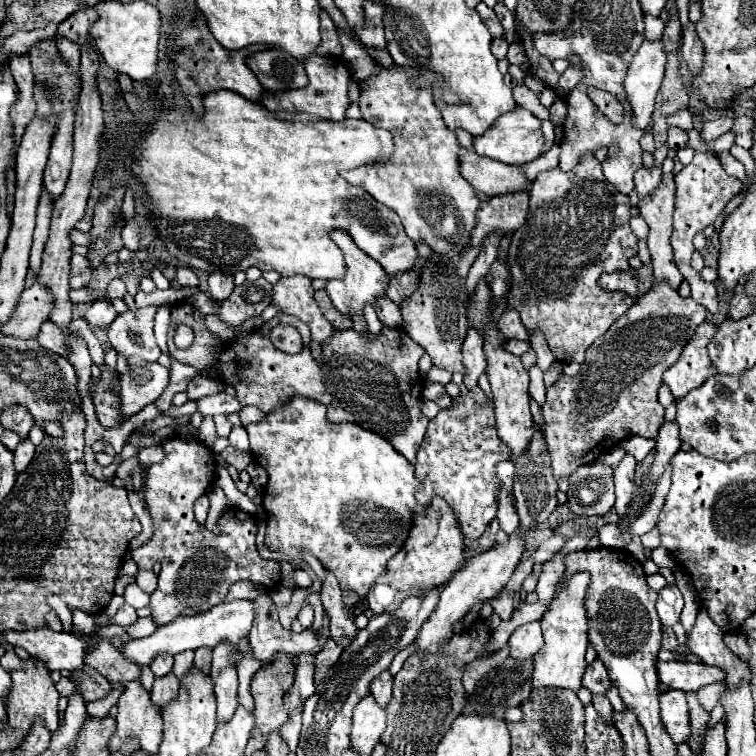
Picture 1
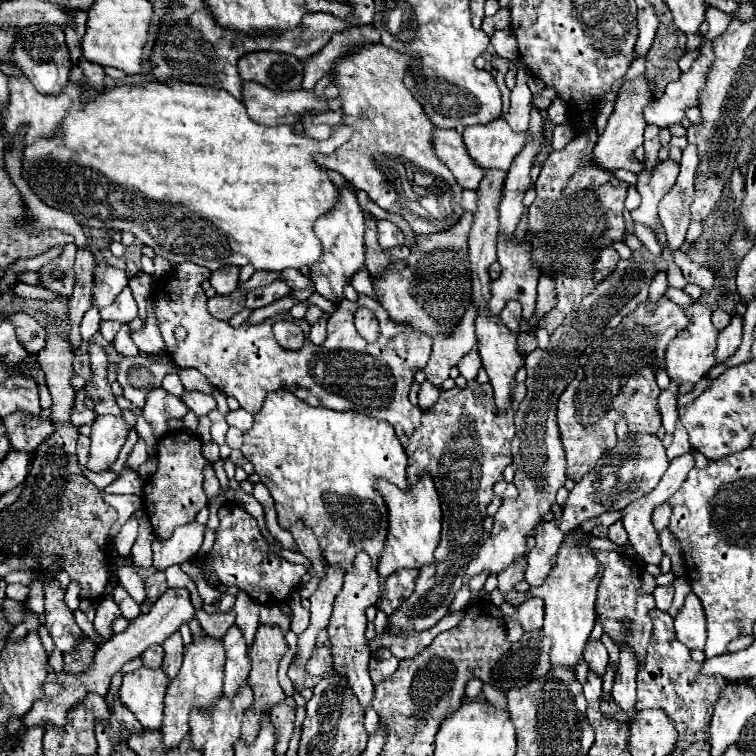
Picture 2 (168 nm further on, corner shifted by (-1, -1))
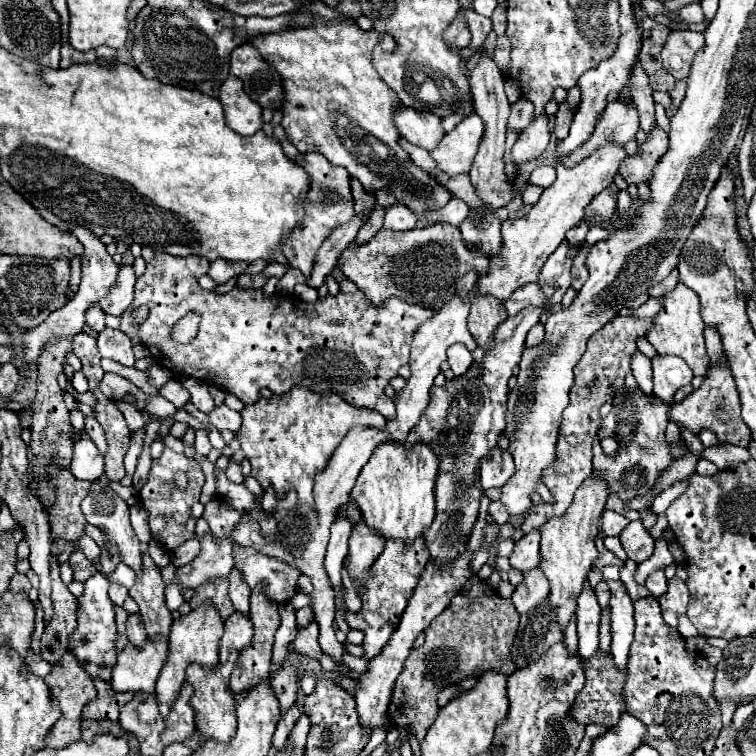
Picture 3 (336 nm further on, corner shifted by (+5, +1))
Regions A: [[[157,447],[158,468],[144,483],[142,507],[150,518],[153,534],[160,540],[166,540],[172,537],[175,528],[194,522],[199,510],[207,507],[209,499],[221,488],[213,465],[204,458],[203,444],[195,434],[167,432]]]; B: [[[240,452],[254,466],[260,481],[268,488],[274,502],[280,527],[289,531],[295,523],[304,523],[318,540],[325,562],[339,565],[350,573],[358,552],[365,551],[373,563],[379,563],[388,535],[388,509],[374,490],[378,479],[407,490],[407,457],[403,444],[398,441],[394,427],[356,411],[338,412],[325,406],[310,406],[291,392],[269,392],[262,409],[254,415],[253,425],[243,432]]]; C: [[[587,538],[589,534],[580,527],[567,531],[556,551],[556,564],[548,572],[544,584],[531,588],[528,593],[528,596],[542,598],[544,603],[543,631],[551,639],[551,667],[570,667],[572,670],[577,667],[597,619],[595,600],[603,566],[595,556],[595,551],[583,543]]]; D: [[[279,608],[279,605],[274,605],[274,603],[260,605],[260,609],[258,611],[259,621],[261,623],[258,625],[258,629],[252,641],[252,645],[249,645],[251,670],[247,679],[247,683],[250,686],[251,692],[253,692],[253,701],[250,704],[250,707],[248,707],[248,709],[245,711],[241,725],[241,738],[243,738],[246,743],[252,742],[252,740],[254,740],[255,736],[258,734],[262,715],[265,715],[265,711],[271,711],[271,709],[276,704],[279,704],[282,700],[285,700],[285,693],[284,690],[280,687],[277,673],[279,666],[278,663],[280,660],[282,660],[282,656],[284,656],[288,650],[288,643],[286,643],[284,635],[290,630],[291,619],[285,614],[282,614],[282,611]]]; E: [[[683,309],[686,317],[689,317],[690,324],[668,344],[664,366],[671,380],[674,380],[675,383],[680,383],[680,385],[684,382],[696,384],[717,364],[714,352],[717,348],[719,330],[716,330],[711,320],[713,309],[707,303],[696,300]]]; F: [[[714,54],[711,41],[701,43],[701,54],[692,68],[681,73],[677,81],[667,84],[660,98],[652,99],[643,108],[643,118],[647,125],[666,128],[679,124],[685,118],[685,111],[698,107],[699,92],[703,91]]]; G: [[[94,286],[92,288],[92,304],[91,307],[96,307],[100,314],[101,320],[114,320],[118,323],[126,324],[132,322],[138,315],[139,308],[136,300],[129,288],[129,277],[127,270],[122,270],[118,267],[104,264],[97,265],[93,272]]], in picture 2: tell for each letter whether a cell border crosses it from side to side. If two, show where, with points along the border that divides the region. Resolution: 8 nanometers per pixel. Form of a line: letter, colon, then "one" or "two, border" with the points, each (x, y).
A: two, border (207, 463), (202, 470), (202, 488), (209, 498)
B: one
C: one
D: two, border (261, 623), (276, 624), (284, 634)
E: one
F: one
G: two, border (127, 285), (112, 303), (99, 311)

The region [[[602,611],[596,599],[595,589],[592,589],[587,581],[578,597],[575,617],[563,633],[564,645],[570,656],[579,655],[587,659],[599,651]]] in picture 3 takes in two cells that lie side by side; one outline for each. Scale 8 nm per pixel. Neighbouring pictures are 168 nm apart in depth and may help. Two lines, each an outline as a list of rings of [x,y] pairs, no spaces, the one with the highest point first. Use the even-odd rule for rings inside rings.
[[[588,585],[578,597],[575,619],[577,619],[577,635],[579,638],[579,657],[590,658],[599,651],[599,626],[602,616],[601,606],[598,605],[595,589]]]
[[[573,619],[567,626],[564,635],[564,645],[570,656],[577,656],[579,638],[577,635],[577,619]]]

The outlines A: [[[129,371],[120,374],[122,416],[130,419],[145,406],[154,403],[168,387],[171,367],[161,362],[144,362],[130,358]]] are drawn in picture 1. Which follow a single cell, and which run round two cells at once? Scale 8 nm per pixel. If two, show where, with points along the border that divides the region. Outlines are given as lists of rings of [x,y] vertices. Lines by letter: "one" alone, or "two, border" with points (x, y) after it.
A: one

